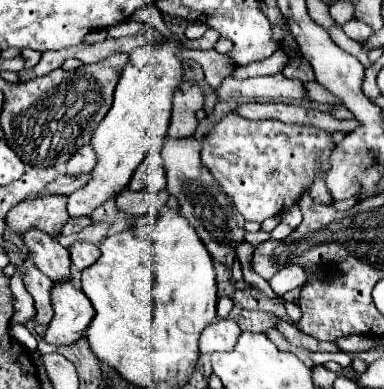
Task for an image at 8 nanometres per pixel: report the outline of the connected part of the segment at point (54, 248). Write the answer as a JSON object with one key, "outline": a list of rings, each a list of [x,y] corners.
{"outline":[[[34,229],[24,235],[24,243],[30,249],[30,259],[52,279],[52,283],[62,283],[72,277],[70,253],[58,241],[52,241],[52,237],[44,237],[44,233],[36,233]]]}

